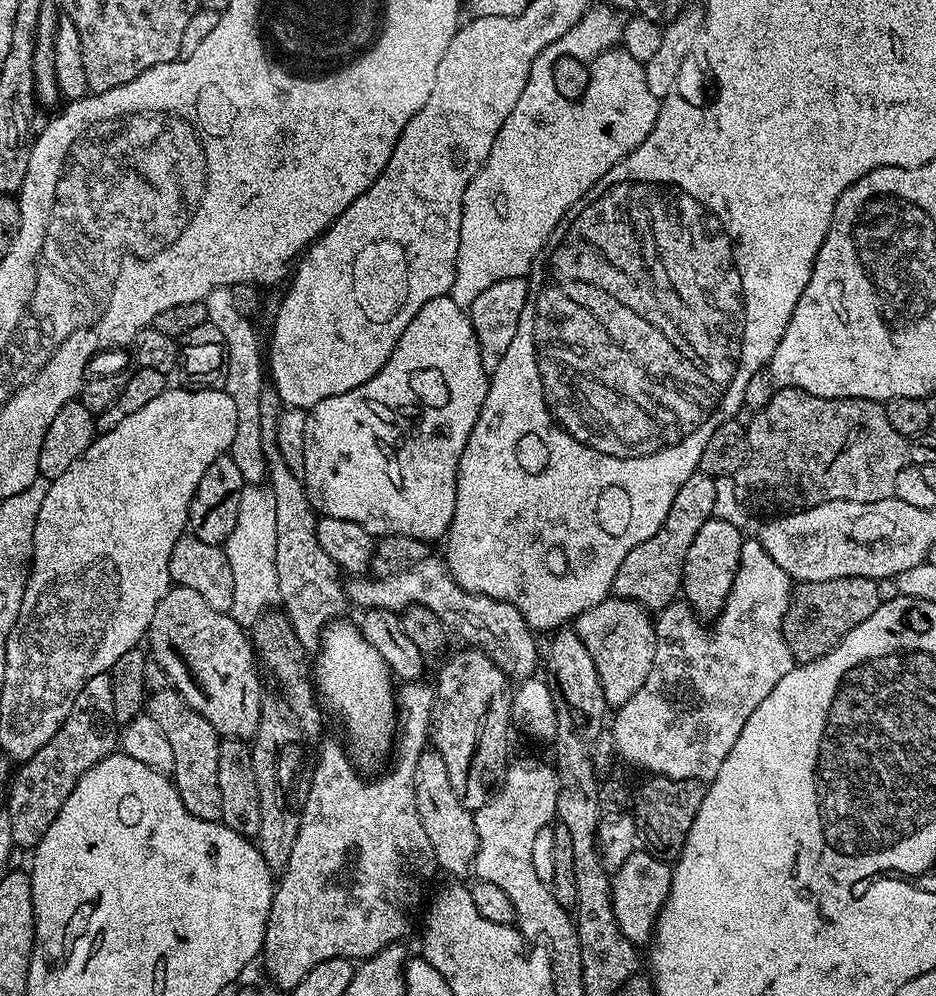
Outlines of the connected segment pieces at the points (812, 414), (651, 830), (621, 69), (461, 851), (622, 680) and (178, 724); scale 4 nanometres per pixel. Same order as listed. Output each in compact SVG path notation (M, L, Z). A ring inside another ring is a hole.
M777 387L776 393L770 398L768 405L755 413L751 422L747 424L748 430L748 457L736 473L734 479L736 483L737 497L748 510L753 513L768 512L764 514L787 514L801 508L813 508L822 502L834 502L835 500L845 500L846 502L878 502L879 500L890 500L896 495L894 481L898 479L898 470L902 470L909 463L908 440L890 426L890 421L886 418L886 410L883 403L874 400L863 400L862 398L818 398L806 390L797 388Z
M659 774L649 775L649 780L640 784L640 789L635 789L630 800L630 815L636 821L636 831L639 839L646 843L647 851L655 854L659 860L675 862L682 854L682 846L686 842L686 834L690 834L690 826L694 826L694 814L698 814L698 806L704 797L705 785L693 778L690 780L671 780L669 776Z
M593 3L587 14L574 27L566 30L558 42L542 50L540 59L530 70L524 92L518 102L514 102L514 110L510 110L510 118L502 122L490 154L464 191L460 211L458 262L450 293L452 301L460 308L468 309L474 298L478 298L486 286L494 286L494 282L527 277L540 251L548 243L550 234L558 222L562 222L566 210L581 200L617 162L629 156L642 142L646 142L646 134L654 130L661 101L650 94L646 87L644 65L630 58L630 54L620 46L604 52L611 44L621 43L625 19L625 13L620 13L618 9L611 8L608 4ZM563 56L591 62L586 94L581 100L567 100L558 94L558 90L554 90L551 65Z
M425 750L416 759L414 770L414 798L418 806L418 818L422 818L422 827L430 834L430 846L434 846L437 865L449 872L449 877L464 878L473 871L478 846L478 834L472 821L473 813L462 802L458 802L458 794L454 794L454 786L450 786L450 774L446 774L446 762L442 762L442 754L435 750Z
M612 594L607 600L598 602L598 606L590 606L590 610L576 617L574 630L594 660L598 682L602 684L602 694L609 709L615 710L630 702L638 686L646 682L646 674L650 674L654 662L656 626L649 609Z
M171 686L156 688L148 696L146 715L158 722L158 730L170 742L170 751L174 754L174 766L170 779L176 785L182 798L182 806L194 814L194 818L203 820L220 820L222 794L218 794L218 746L221 737L217 736L214 726L198 714L177 694Z

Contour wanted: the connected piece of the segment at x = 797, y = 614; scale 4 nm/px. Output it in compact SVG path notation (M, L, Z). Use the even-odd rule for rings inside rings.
M830 578L826 582L797 583L788 598L782 634L793 661L809 664L822 658L854 626L866 622L882 602L881 585L870 578Z

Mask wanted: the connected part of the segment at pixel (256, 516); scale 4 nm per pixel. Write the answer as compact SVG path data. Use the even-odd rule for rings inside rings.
M258 484L247 485L238 502L238 522L234 522L234 530L230 530L228 539L222 545L230 562L230 574L234 574L230 615L241 626L250 626L279 601L278 574L274 562L274 546L277 542L278 522L274 522L274 498L271 491Z

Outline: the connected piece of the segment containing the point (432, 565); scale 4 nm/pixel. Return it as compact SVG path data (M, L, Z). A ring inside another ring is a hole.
M430 554L410 570L394 574L385 580L356 574L347 581L346 596L360 607L360 610L381 608L397 614L415 604L426 606L443 622L449 633L457 632L465 645L485 652L509 678L528 678L536 668L536 640L533 629L522 618L514 606L501 600L467 592L448 572L448 566L439 555Z

